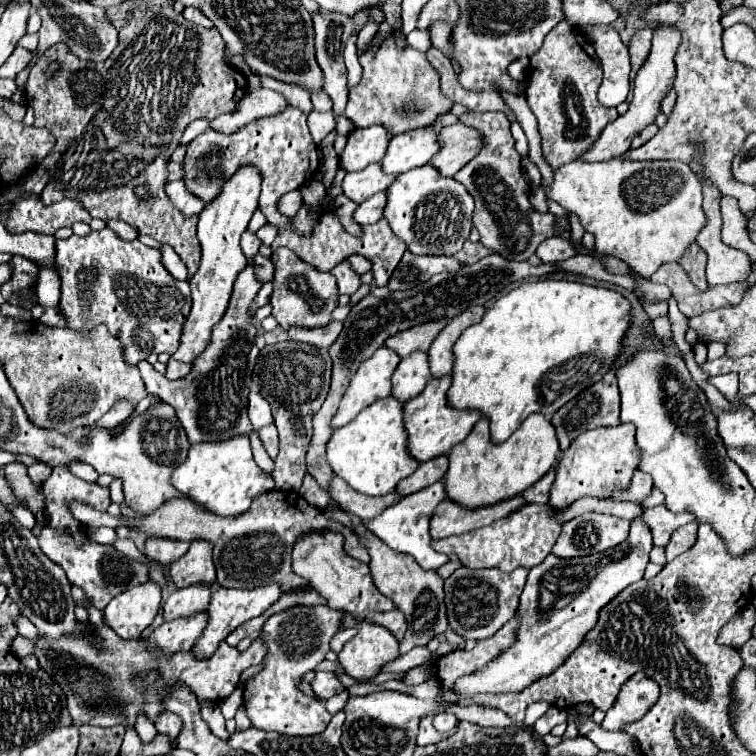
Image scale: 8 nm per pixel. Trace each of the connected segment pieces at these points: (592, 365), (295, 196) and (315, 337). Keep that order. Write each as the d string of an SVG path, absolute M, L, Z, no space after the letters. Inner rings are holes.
M575 280L523 282L519 288L501 296L485 312L481 322L467 328L455 342L447 406L477 410L489 420L491 442L505 442L529 414L551 418L575 394L603 378L621 350L621 338L629 328L629 312L629 300L605 286L589 286Z
M293 190L293 192L289 192L289 194L285 194L283 198L279 198L279 202L277 202L277 208L279 208L279 212L283 214L283 216L295 216L297 214L297 210L301 208L301 194L299 194L299 190Z
M331 322L329 326L323 326L319 330L289 330L289 338L297 342L307 342L313 346L329 348L339 338L341 330L343 330L341 322Z

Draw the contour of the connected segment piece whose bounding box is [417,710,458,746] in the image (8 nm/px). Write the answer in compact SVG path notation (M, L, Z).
M437 710L433 714L427 714L421 718L419 722L419 732L417 734L417 746L427 746L429 744L435 744L443 738L448 738L457 732L458 727L453 728L450 732L439 733L433 726L433 716L437 714Z

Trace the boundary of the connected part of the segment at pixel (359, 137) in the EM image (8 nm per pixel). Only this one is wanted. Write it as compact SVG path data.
M383 126L355 128L347 136L347 144L339 154L341 168L345 172L359 172L373 162L381 162L389 140L391 136L383 130Z

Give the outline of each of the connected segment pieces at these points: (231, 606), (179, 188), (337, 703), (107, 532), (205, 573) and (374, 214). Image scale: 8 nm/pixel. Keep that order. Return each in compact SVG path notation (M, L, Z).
M275 584L259 586L259 588L253 588L253 590L227 590L227 588L213 590L209 606L205 608L205 612L207 612L207 626L205 626L203 634L193 644L195 658L197 660L211 658L211 654L219 648L221 640L225 640L227 634L231 634L235 628L239 628L247 620L263 614L267 610L267 606L271 606L279 596L281 596L281 588L275 586Z
M183 180L169 182L169 184L167 184L167 196L169 196L171 202L173 202L179 210L183 210L183 214L187 214L187 216L199 214L199 210L205 206L199 196L195 196L193 192L189 192L189 190L185 188L185 182L183 182Z
M344 689L343 692L329 698L326 700L325 705L327 711L333 716L337 712L343 710L347 700L350 698L347 689Z
M97 528L97 530L89 530L89 534L87 534L91 540L95 540L95 542L99 542L99 544L111 544L115 538L117 538L117 534L115 534L115 530L111 530L111 528Z
M191 542L189 552L179 562L171 564L169 576L177 588L185 588L193 584L213 584L215 566L211 560L211 544Z
M379 192L357 206L357 210L353 212L353 220L361 226L375 224L383 216L383 206L385 206L385 192Z

